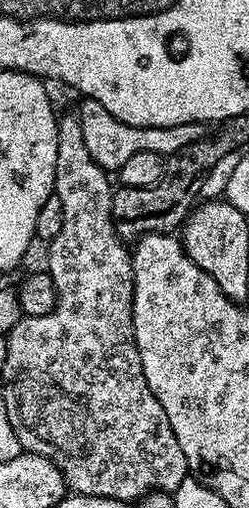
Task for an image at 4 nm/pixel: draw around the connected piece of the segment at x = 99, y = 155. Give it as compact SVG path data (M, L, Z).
M83 98L81 102L82 108L77 108L76 114L80 121L80 130L84 133L84 145L88 145L88 153L91 157L110 173L117 172L118 168L124 165L124 161L128 161L128 157L132 157L132 153L156 153L163 157L169 157L175 155L180 149L191 147L204 135L204 127L201 123L185 123L171 127L129 127L124 121L112 117L112 113L108 113L108 109L104 109L104 105L100 105L100 101Z

